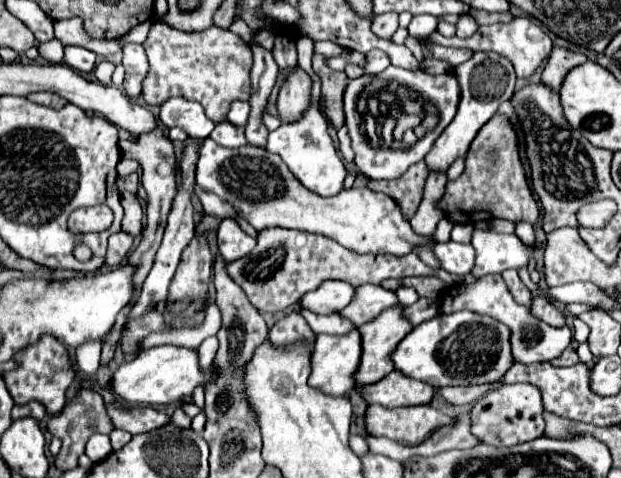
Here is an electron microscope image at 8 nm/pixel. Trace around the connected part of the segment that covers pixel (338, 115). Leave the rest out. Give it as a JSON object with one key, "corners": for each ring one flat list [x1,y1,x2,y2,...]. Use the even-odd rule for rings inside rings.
{"corners":[[314,54,312,58,314,72,322,78,322,112,328,116,332,126,340,130,344,126,344,112,342,112,342,92,348,82,344,72,334,72,326,66,326,58,322,54]]}

